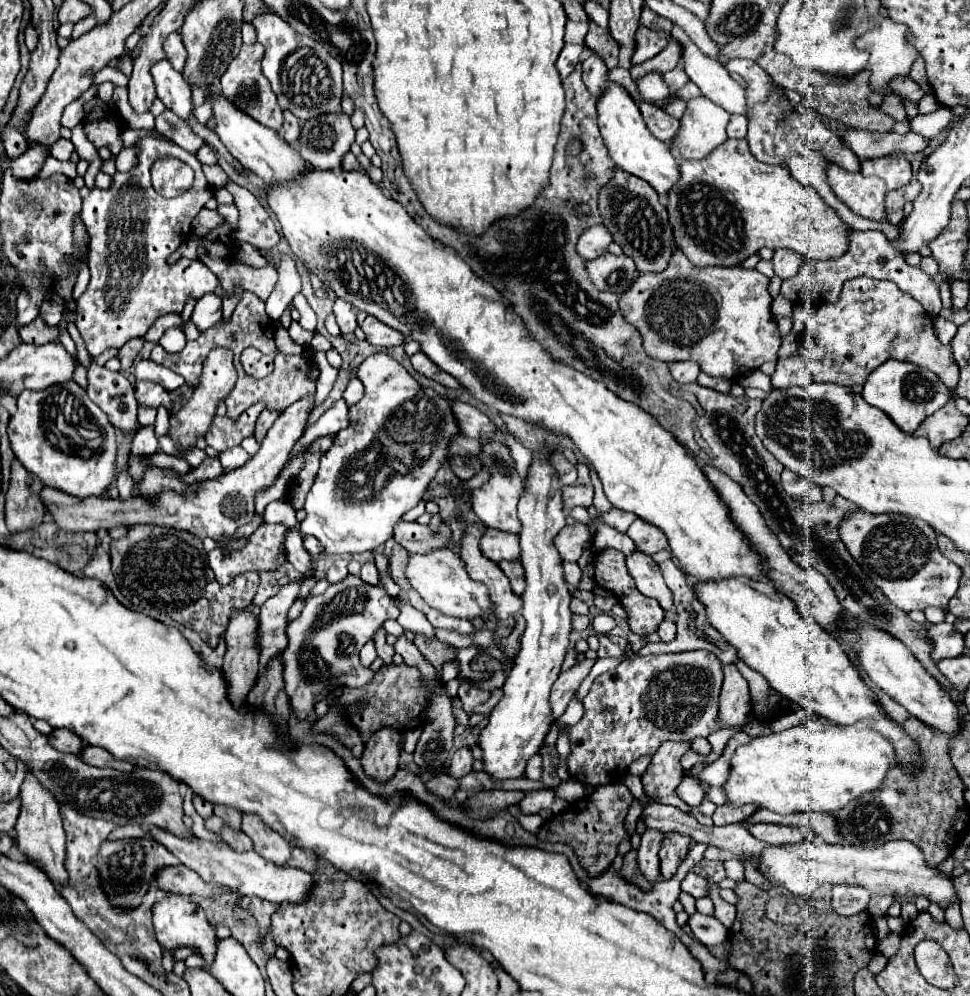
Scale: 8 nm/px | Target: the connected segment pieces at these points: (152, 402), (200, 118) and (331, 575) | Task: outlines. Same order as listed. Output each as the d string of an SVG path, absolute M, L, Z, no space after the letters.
M136 381L134 389L136 389L136 399L142 405L150 405L150 407L166 405L166 407L172 407L172 399L170 399L168 391L162 385L158 385L158 383Z
M207 97L203 105L194 110L194 115L199 123L206 125L212 115L212 99Z
M336 559L334 561L334 565L330 567L330 571L326 573L326 579L328 579L328 583L330 585L334 585L334 583L340 583L346 575L348 575L348 561L346 559Z

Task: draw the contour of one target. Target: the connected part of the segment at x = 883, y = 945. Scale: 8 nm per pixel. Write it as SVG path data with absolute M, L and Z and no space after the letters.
M890 933L884 941L878 943L878 949L880 953L886 957L886 959L892 959L896 953L898 953L898 947L900 947L900 935L898 933Z

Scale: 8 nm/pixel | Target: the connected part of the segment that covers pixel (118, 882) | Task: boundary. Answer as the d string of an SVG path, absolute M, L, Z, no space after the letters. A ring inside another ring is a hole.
M120 839L120 841L106 841L98 853L98 871L102 875L102 887L110 891L110 899L114 899L116 907L138 907L142 895L148 891L154 867L166 865L180 865L180 861L158 841L146 839Z

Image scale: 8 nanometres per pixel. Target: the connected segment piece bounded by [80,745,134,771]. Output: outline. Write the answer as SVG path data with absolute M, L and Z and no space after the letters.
M84 745L82 751L80 751L80 757L84 759L84 763L96 765L96 767L112 767L112 769L118 769L118 771L132 771L134 769L132 763L118 761L108 751L104 751L100 747L92 747L92 745Z

